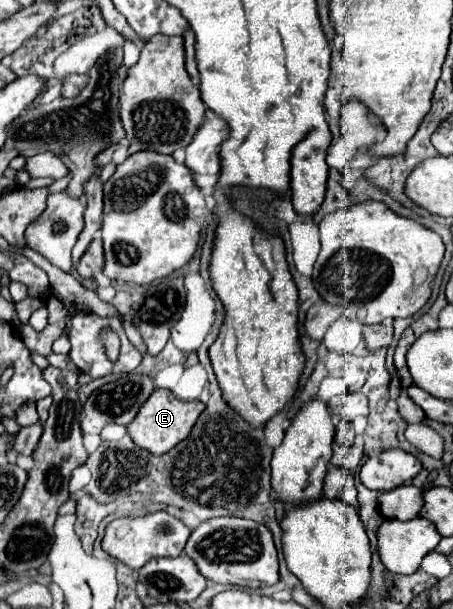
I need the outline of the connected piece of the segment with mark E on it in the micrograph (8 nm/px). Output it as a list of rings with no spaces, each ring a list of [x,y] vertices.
[[[158,387],[152,391],[152,395],[140,407],[138,415],[128,425],[128,433],[138,447],[148,449],[154,455],[162,455],[168,449],[172,449],[172,445],[176,445],[178,441],[188,437],[192,425],[196,423],[196,417],[202,411],[204,411],[204,405],[200,401],[180,401],[172,395],[172,391]]]

